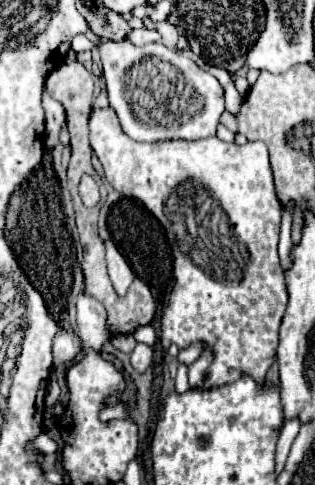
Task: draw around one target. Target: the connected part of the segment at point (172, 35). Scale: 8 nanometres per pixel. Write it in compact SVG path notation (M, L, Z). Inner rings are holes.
M143 18L143 26L147 30L157 30L161 34L161 42L167 46L167 48L175 48L177 40L179 40L179 32L177 32L177 26L171 24L169 20L163 20L163 22L153 22L151 18Z

